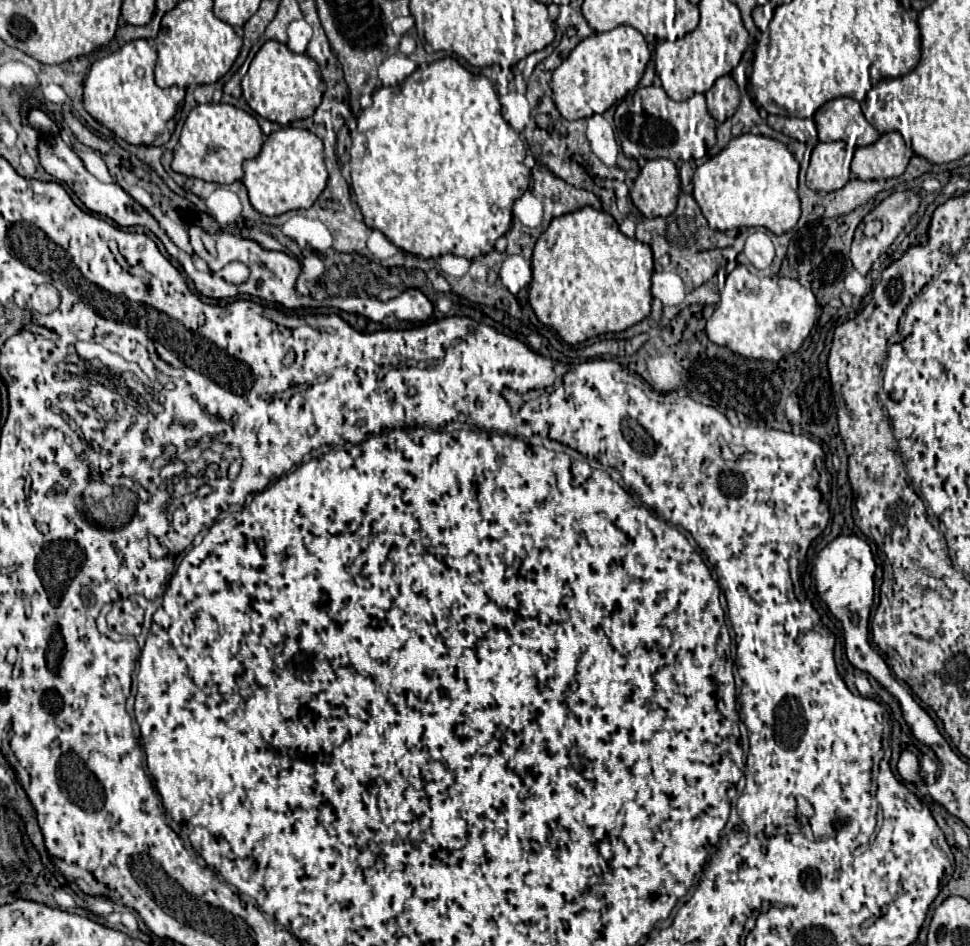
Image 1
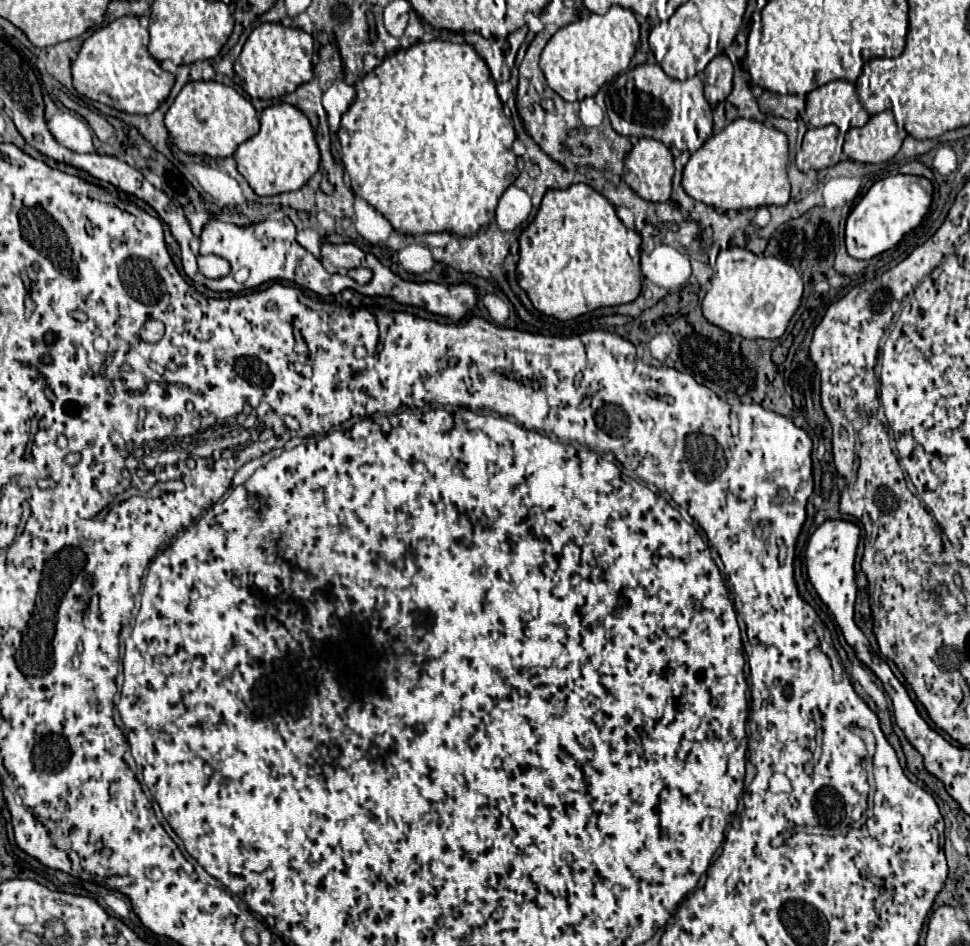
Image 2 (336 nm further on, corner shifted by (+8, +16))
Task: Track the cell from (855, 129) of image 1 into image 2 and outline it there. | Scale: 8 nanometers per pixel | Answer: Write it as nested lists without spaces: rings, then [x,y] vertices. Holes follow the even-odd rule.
[[[834,80],[810,92],[810,102],[806,96],[804,120],[810,126],[834,124],[844,134],[850,128],[864,126],[870,114],[862,108],[856,88],[848,80]]]

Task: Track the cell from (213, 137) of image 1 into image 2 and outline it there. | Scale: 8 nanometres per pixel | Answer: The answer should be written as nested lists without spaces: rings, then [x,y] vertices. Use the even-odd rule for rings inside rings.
[[[214,80],[188,82],[166,112],[164,122],[172,136],[172,142],[182,152],[210,158],[232,156],[242,142],[252,138],[260,130],[254,106],[246,98],[242,98],[234,88],[218,84]]]

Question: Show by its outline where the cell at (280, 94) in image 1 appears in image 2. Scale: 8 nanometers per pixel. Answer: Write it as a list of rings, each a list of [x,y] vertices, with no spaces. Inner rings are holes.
[[[260,24],[252,30],[248,36],[242,54],[240,64],[244,68],[242,88],[250,94],[250,98],[260,100],[274,100],[282,98],[290,92],[294,92],[300,84],[306,84],[312,80],[312,56],[314,56],[314,40],[310,34],[288,28],[284,24]]]

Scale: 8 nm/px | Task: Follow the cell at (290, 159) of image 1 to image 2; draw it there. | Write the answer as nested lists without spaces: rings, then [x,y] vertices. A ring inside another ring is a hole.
[[[290,104],[268,106],[260,116],[260,132],[234,152],[238,172],[258,196],[274,196],[302,188],[320,166],[320,152],[310,120]]]

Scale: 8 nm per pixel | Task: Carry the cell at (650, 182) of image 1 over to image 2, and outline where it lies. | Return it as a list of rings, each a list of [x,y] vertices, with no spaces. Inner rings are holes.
[[[640,138],[624,164],[624,182],[648,202],[666,202],[672,192],[672,152],[658,140]]]

